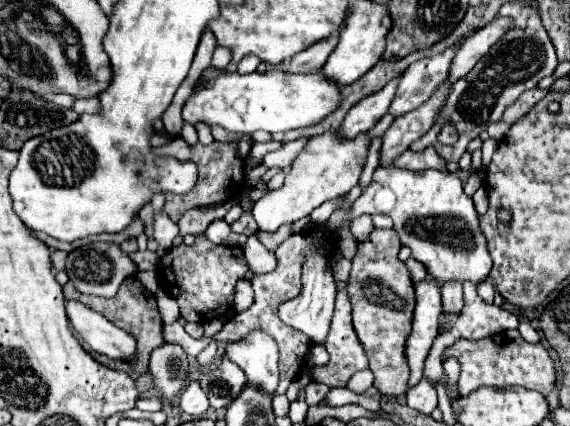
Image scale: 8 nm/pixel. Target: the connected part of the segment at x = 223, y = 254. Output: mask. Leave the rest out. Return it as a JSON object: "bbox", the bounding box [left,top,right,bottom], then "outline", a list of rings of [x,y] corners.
{"bbox":[168,234,248,322],"outline":[[[202,234],[196,236],[196,242],[192,246],[182,244],[174,248],[168,258],[174,262],[170,290],[186,322],[206,322],[214,316],[224,316],[234,304],[236,282],[248,274],[246,258],[238,246],[212,244]]]}

